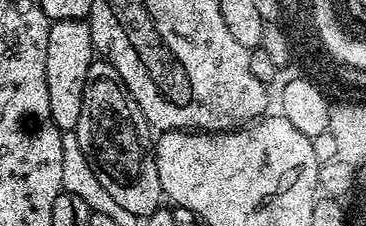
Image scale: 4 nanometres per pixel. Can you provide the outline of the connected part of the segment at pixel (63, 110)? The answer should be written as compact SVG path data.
M55 20L47 34L47 98L51 102L51 118L62 133L76 129L79 110L83 110L83 86L87 70L91 70L95 49L91 30L85 20Z

